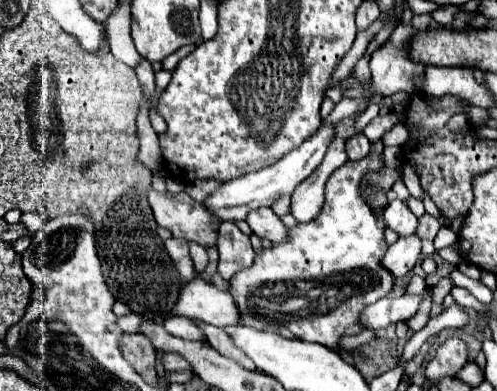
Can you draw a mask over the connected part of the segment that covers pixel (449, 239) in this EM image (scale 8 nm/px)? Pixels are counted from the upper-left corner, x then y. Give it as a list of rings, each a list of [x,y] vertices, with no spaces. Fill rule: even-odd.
[[[440,228],[440,232],[438,232],[436,238],[434,238],[434,250],[438,252],[438,250],[442,250],[442,248],[454,244],[456,238],[458,238],[458,236],[456,236],[450,228]]]

